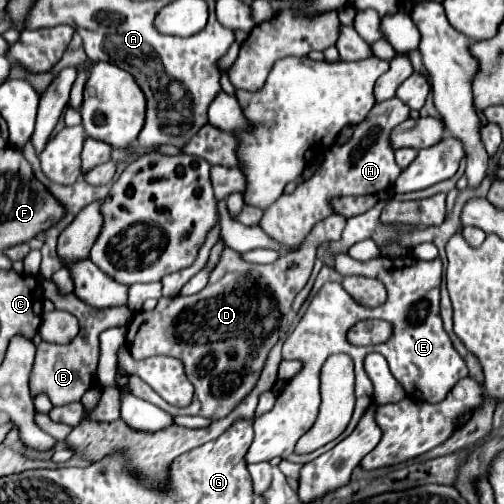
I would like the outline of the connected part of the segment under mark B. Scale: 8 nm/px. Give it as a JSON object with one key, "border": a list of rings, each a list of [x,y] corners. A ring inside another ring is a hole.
{"border":[[[50,279],[42,283],[46,299],[50,299],[56,309],[72,313],[80,321],[80,331],[78,335],[64,345],[58,343],[48,343],[42,341],[36,349],[36,361],[30,373],[30,395],[38,397],[40,393],[48,395],[52,405],[68,405],[74,401],[80,401],[82,395],[96,385],[96,375],[98,375],[98,359],[100,359],[100,333],[110,327],[120,327],[128,325],[128,309],[126,307],[116,307],[116,309],[94,309],[88,307],[84,301],[76,299],[74,293],[70,295],[58,295],[56,287]]]}

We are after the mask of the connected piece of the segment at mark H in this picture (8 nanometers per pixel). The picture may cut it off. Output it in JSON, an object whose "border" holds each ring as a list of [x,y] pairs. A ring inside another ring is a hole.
{"border":[[[396,97],[374,105],[364,123],[358,123],[354,127],[354,133],[348,143],[332,145],[326,151],[322,165],[316,169],[316,175],[298,185],[294,193],[282,195],[274,205],[264,211],[260,227],[282,245],[296,245],[306,239],[306,235],[314,229],[316,223],[334,213],[332,199],[346,195],[380,195],[384,191],[390,191],[390,187],[394,187],[396,179],[402,173],[402,169],[394,161],[390,133],[406,119],[410,119],[410,109]]]}

